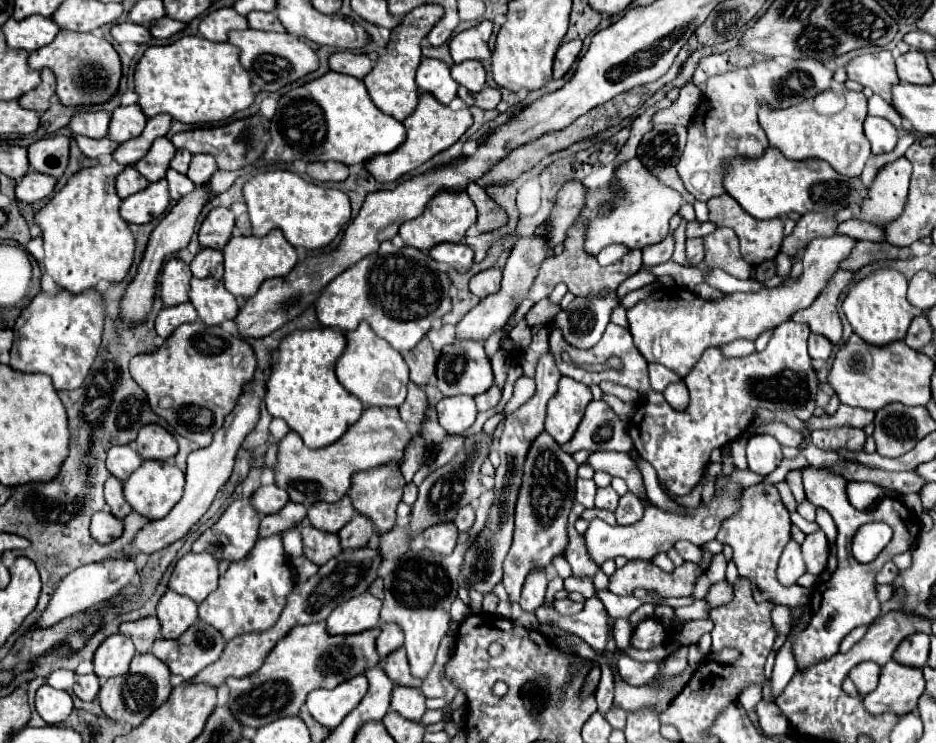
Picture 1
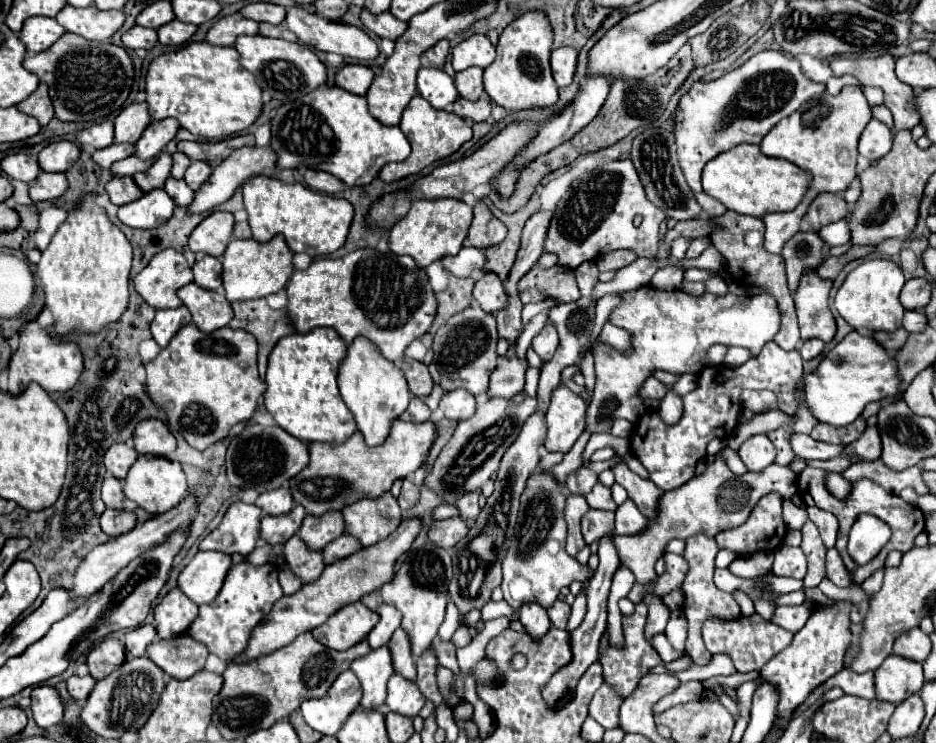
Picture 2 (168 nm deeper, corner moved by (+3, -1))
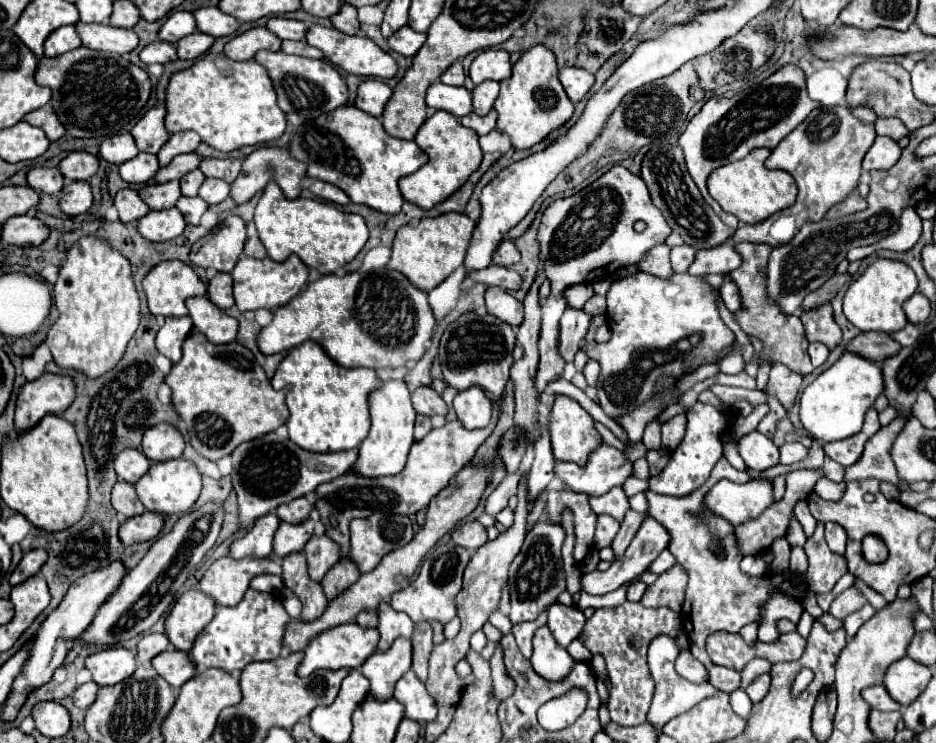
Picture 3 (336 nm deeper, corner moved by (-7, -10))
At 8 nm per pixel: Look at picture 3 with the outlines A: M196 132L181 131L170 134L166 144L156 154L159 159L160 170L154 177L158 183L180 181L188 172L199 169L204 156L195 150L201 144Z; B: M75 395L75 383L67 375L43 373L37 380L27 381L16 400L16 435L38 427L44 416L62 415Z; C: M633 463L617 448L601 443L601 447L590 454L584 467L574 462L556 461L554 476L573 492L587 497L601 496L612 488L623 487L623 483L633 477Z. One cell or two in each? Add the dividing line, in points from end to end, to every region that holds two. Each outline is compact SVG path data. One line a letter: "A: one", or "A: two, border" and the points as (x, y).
A: two, border (194, 152), (179, 153), (167, 165), (160, 167)
B: one
C: one

